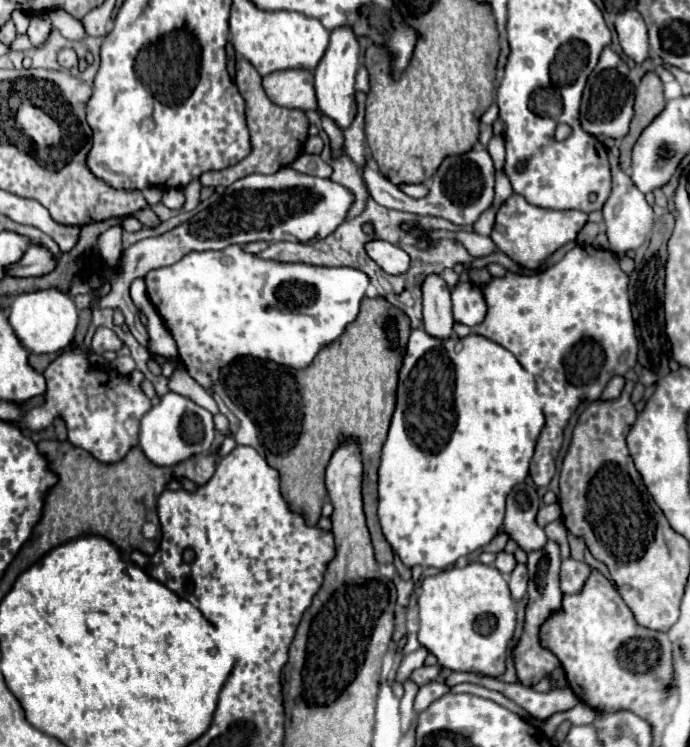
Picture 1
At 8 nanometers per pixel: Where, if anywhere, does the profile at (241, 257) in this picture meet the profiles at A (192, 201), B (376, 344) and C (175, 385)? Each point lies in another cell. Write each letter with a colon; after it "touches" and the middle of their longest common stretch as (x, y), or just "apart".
A: apart
B: touches (284, 365)
C: touches (195, 379)

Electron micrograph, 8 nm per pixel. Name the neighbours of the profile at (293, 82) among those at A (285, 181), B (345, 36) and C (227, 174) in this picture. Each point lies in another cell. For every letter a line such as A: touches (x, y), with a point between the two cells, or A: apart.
A: apart
B: touches (314, 91)
C: touches (275, 103)

